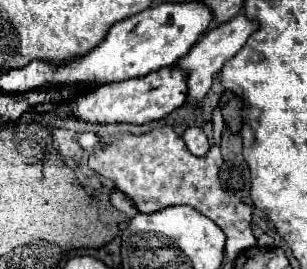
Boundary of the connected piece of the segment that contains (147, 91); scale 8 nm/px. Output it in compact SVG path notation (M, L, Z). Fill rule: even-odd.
M171 65L163 67L161 71L153 71L145 77L133 77L105 87L101 85L95 91L77 97L73 103L73 113L83 121L99 121L99 123L123 121L143 125L169 115L173 109L181 107L185 99L187 99L187 73L181 67Z

